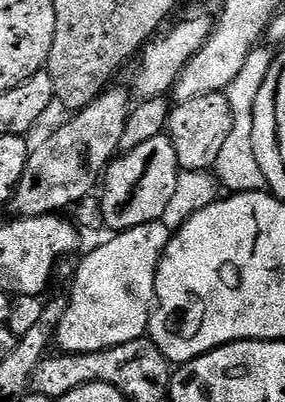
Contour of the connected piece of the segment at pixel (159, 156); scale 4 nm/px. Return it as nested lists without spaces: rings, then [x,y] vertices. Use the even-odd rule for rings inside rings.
[[[168,135],[147,138],[143,146],[118,155],[103,173],[105,189],[101,192],[101,216],[110,233],[126,232],[135,226],[161,220],[167,204],[175,193],[179,173],[175,146]]]

